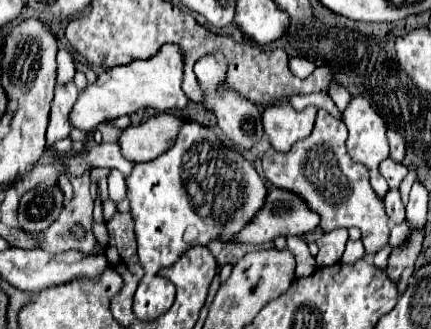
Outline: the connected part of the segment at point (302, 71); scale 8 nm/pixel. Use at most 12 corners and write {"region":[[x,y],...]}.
{"region":[[291,59],[293,75],[301,79],[315,71],[315,63],[301,59]]}

